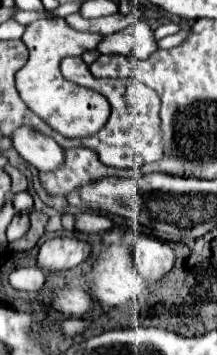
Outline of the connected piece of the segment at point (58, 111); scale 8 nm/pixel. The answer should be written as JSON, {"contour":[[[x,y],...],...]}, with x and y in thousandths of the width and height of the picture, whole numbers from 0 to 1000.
{"contour":[[[194,51],[166,56],[157,68],[129,68],[111,85],[111,124],[138,141],[138,169],[129,180],[74,208],[74,248],[120,287],[120,299],[184,327],[212,349],[230,349],[249,366],[267,366],[286,383],[313,389],[378,389],[452,372],[498,327],[507,327],[507,299],[479,270],[461,270],[433,254],[369,248],[276,208],[276,169],[295,158],[369,158],[396,141],[433,141],[442,118],[461,118],[461,96],[396,96],[323,79],[313,68],[267,68],[249,51]]]}

